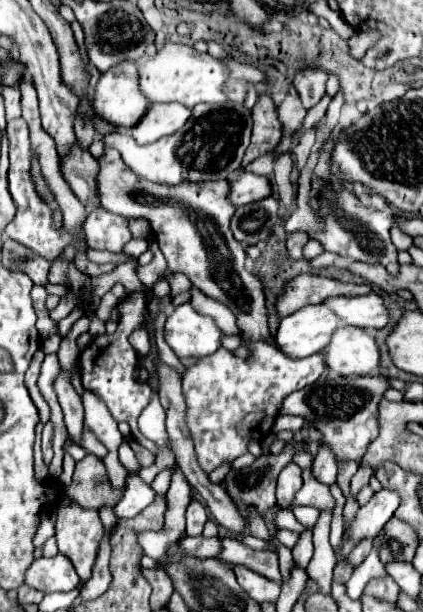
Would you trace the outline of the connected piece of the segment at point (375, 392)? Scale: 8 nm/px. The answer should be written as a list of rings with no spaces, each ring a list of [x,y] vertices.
[[[349,376],[349,378],[321,378],[311,386],[305,386],[289,394],[279,410],[279,416],[293,414],[301,416],[323,434],[321,444],[335,454],[335,462],[359,462],[369,442],[377,436],[377,406],[383,398],[383,392],[389,388],[387,378],[379,376]]]

